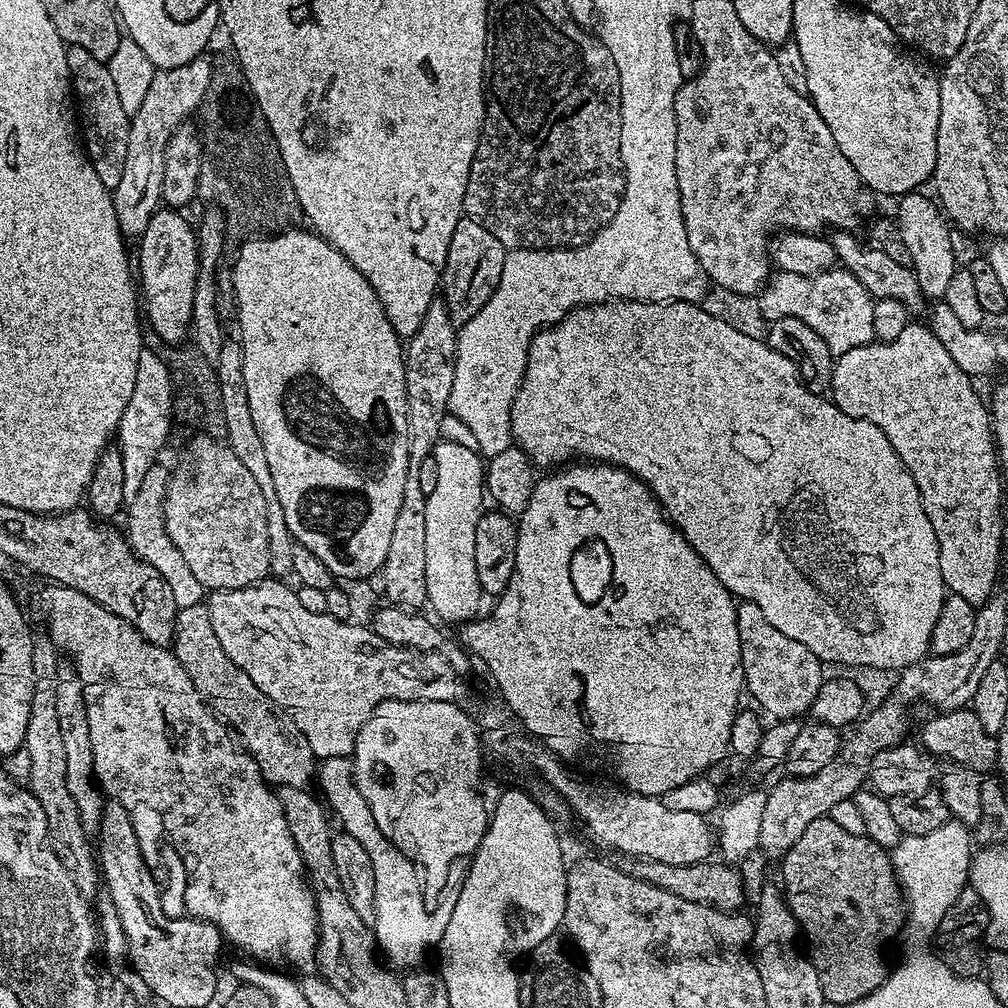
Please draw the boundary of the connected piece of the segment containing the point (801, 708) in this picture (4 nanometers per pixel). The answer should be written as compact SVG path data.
M743 602L736 605L740 661L744 667L747 695L752 695L776 720L794 720L811 709L812 700L826 679L825 665L802 642L786 638L782 630L774 630L758 610L758 606Z

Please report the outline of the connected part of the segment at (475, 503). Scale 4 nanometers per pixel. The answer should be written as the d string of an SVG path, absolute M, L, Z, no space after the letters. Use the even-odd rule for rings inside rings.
M444 438L432 449L431 456L434 462L438 462L438 486L434 486L434 494L423 501L422 539L426 542L427 607L433 608L437 612L435 615L445 625L455 626L473 619L481 611L482 601L478 570L474 562L474 530L485 507L483 504L486 504L486 464L475 447L465 444Z

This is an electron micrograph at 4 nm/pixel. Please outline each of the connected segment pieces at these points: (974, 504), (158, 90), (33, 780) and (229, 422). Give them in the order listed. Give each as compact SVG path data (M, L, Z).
M909 322L898 338L858 346L835 357L830 399L850 414L850 418L874 422L874 426L890 438L890 446L894 446L898 458L906 470L910 470L930 518L930 526L934 526L945 589L951 595L961 596L973 606L979 606L997 591L1004 528L1000 525L1002 469L996 455L996 442L992 439L990 408L972 384L975 384L973 377L967 376L962 366L950 358L946 346L938 342L927 323Z
M196 56L186 66L178 66L167 70L158 70L150 82L150 90L142 106L131 116L129 126L129 141L127 143L126 170L119 180L118 186L111 191L114 202L114 214L118 218L120 232L125 238L138 238L146 230L150 218L162 204L162 182L164 181L164 167L166 166L166 146L174 134L184 123L185 113L200 98L204 86L208 81L207 64L203 64L201 56Z
M44 634L37 635L33 639L30 645L30 659L34 664L36 681L34 690L28 698L30 722L26 722L26 738L24 739L30 754L30 770L26 777L26 784L34 794L34 798L38 798L46 814L48 839L52 841L54 854L58 854L58 858L66 866L66 870L74 878L74 886L78 886L80 893L86 898L92 898L101 891L102 872L98 867L98 856L94 851L93 841L92 844L88 841L91 840L90 834L82 826L77 803L74 802L73 795L70 794L66 784L66 753L57 717L56 675L62 660L56 645Z
M225 342L221 354L214 364L215 388L220 396L219 415L224 416L224 432L226 443L234 454L238 454L242 466L250 470L254 482L262 489L262 498L266 498L267 516L267 550L270 554L269 571L278 578L286 578L295 571L293 559L296 557L296 544L289 527L286 526L282 502L278 500L278 490L274 490L274 478L270 475L270 462L266 459L266 449L262 447L262 438L258 438L258 430L254 427L254 417L250 414L250 398L246 398L246 378L242 378L243 350L239 343Z

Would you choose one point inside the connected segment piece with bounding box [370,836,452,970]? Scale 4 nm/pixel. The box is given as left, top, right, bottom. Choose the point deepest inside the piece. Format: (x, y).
(404, 929)

